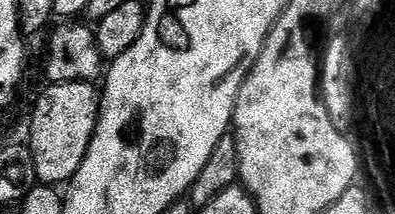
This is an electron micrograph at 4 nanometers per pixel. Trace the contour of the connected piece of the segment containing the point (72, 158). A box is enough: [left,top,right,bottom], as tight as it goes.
[27,81,101,187]

